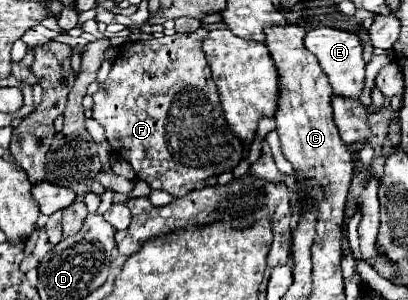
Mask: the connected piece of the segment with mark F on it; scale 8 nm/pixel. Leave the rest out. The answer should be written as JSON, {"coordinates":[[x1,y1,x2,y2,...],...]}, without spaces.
{"coordinates":[[200,27,194,33,174,33,122,45,108,79,92,97,92,117,106,129,112,153,128,161,136,177,146,181,150,189,162,189,174,197,184,197,184,193,190,193,208,177,234,169,244,155,242,141,224,121,218,89,202,53,202,41,206,35,208,29]]}

